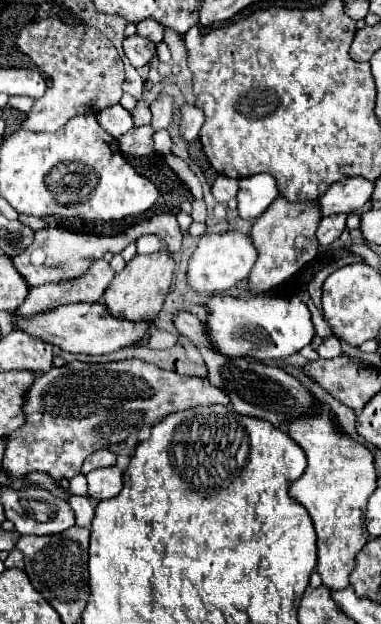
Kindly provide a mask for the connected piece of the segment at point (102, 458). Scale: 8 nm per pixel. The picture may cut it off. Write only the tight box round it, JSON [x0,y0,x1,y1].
[82,449,116,475]

